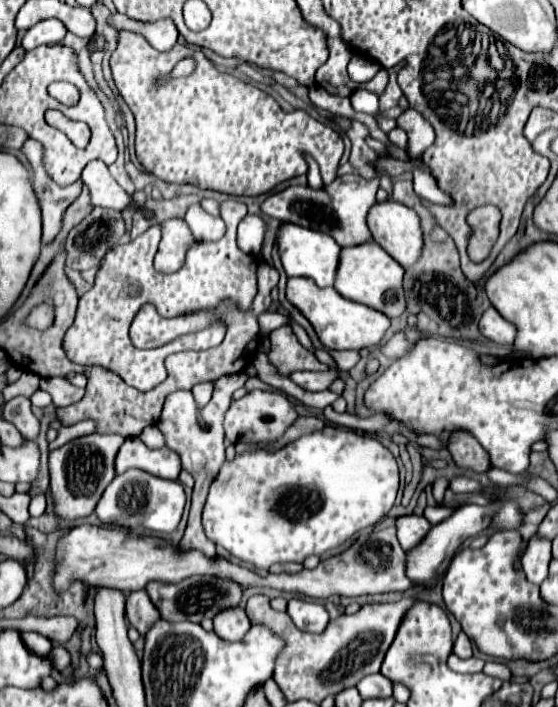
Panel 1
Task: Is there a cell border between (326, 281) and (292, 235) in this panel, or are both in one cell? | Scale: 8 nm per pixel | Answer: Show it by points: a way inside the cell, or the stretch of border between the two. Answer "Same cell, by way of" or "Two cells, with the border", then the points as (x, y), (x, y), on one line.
Same cell, by way of (305, 258)

